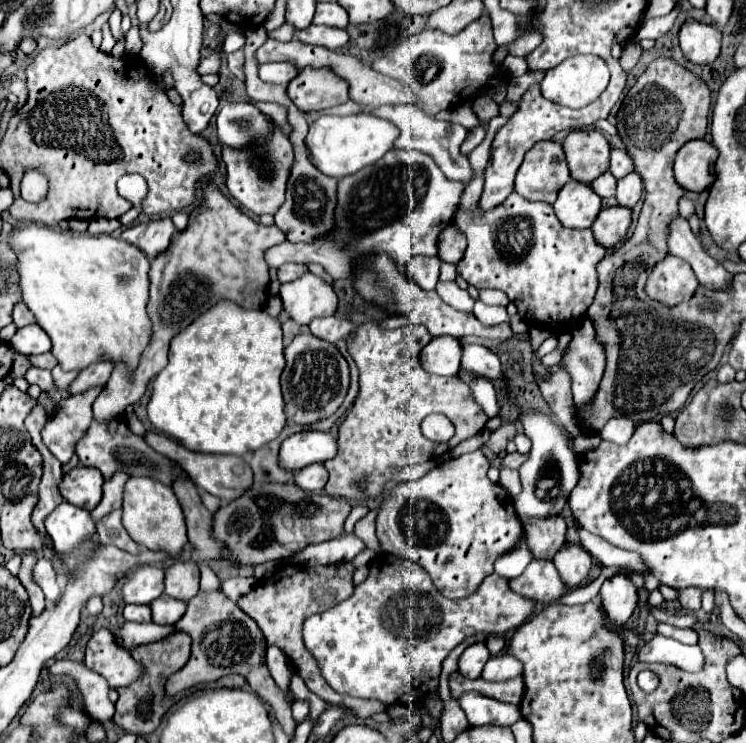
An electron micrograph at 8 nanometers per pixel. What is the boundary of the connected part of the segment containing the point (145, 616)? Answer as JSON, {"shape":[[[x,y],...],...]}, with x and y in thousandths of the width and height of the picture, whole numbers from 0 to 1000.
{"shape":[[[169,813],[166,816],[166,832],[177,837],[198,837],[201,832],[201,816],[185,816],[185,813]]]}

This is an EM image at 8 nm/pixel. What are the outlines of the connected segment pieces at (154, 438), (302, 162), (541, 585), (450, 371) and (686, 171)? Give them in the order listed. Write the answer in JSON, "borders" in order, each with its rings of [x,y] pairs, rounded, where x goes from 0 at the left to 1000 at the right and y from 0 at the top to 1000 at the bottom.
{"borders":[[[[196,581],[193,592],[198,595],[198,600],[204,600],[209,608],[214,608],[217,614],[241,622],[241,627],[255,638],[257,649],[268,657],[273,657],[276,662],[292,668],[300,678],[311,676],[314,670],[324,668],[327,659],[332,659],[332,654],[338,654],[338,633],[335,627],[322,616],[322,614],[290,614],[290,611],[265,611],[257,606],[249,606],[244,598],[239,598],[236,592],[212,584],[212,581]]],[[[391,143],[389,148],[391,148],[391,170],[394,170],[389,188],[394,194],[397,218],[389,229],[389,240],[386,240],[386,250],[383,250],[383,272],[367,288],[367,296],[370,296],[370,304],[383,315],[383,320],[389,326],[405,326],[405,323],[416,326],[424,318],[432,318],[448,307],[448,277],[450,277],[450,245],[453,242],[432,234],[413,215],[410,197],[408,197],[413,167],[410,167],[408,151],[402,151],[397,143]]],[[[713,754],[705,767],[684,781],[684,791],[718,810],[740,810],[756,799],[761,799],[761,789],[756,789],[745,762],[740,754]]],[[[584,452],[563,474],[563,487],[571,501],[590,506],[611,506],[617,501],[619,463],[609,452]]],[[[925,188],[906,207],[903,237],[906,245],[925,258],[941,258],[954,250],[960,242],[960,221],[962,202],[946,188]]]]}

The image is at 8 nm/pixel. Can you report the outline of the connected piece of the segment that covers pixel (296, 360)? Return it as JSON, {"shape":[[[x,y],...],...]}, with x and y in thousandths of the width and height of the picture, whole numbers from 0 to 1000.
{"shape":[[[402,450],[381,471],[383,495],[375,517],[381,530],[381,555],[386,568],[416,573],[432,563],[445,560],[461,541],[461,530],[469,517],[469,498],[461,479],[442,460],[421,455],[418,450]]]}

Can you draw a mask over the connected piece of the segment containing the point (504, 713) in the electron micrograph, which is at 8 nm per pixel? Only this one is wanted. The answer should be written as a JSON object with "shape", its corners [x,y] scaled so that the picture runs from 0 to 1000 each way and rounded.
{"shape":[[[625,931],[614,945],[625,958],[630,977],[646,977],[646,974],[686,977],[700,966],[694,950],[676,948],[638,931]]]}

